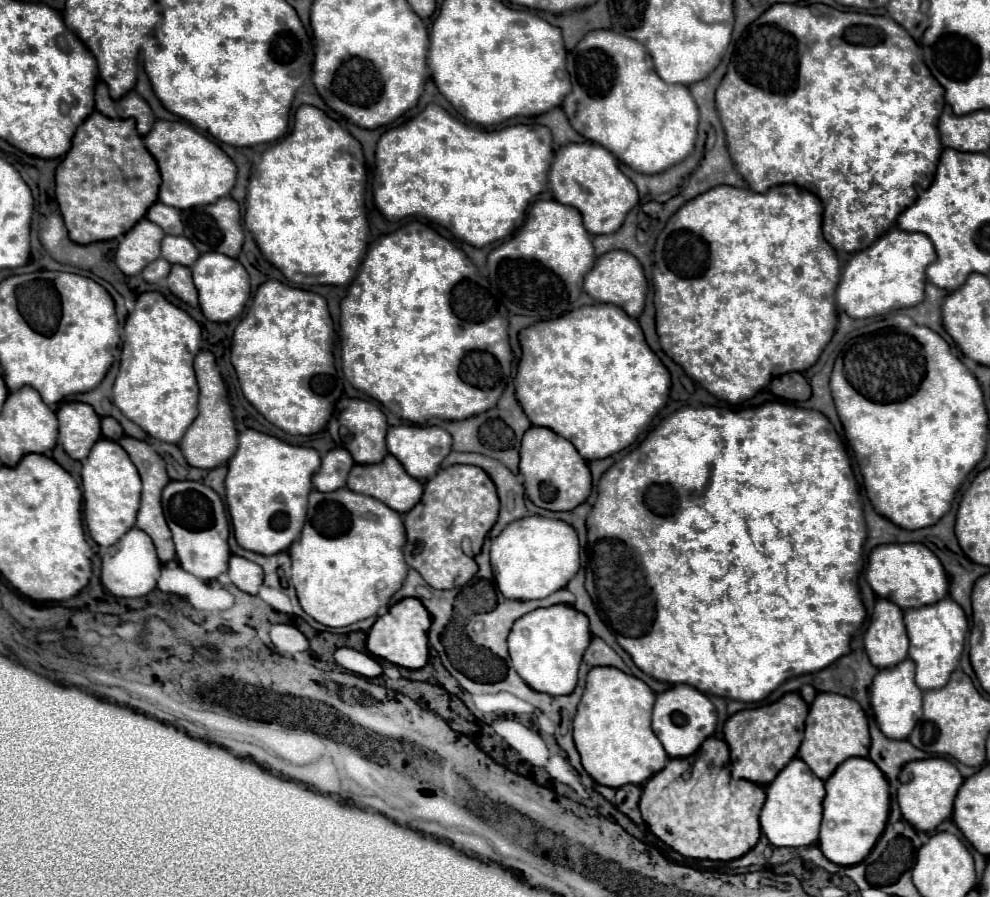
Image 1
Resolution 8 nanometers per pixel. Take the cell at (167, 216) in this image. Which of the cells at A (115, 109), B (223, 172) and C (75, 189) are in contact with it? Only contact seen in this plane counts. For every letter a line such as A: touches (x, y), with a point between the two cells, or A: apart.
A: apart
B: touches (169, 205)
C: touches (150, 207)

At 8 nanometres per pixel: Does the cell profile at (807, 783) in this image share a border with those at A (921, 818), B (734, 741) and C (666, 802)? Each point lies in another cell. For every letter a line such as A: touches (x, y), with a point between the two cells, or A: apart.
A: apart
B: touches (781, 771)
C: touches (759, 822)

